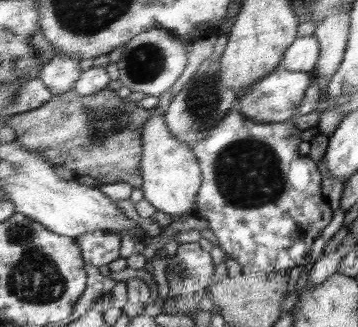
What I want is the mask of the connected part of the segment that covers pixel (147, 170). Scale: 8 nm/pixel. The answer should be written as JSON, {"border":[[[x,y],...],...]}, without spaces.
{"border":[[[152,108],[149,109],[150,111],[150,118],[146,120],[146,123],[144,126],[142,126],[142,141],[144,143],[144,153],[141,154],[141,176],[142,179],[144,180],[142,182],[142,190],[143,190],[143,197],[156,208],[156,211],[164,212],[165,214],[168,214],[170,216],[173,216],[173,220],[178,220],[178,218],[182,214],[189,213],[190,216],[194,215],[195,212],[195,207],[197,204],[197,195],[198,195],[198,190],[201,189],[201,183],[204,181],[204,176],[201,171],[201,166],[200,166],[200,160],[197,158],[196,153],[192,153],[192,149],[188,147],[188,145],[182,145],[182,142],[168,130],[168,124],[166,124],[166,120],[164,120],[164,114],[163,112],[160,112],[158,108]]]}

